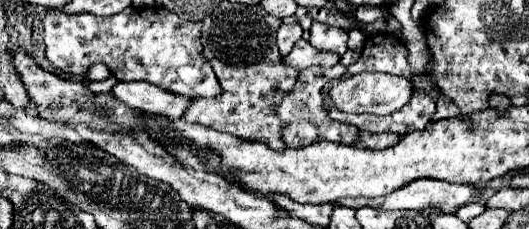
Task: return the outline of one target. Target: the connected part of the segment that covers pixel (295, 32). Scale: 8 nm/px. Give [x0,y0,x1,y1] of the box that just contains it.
[277,23,303,57]

